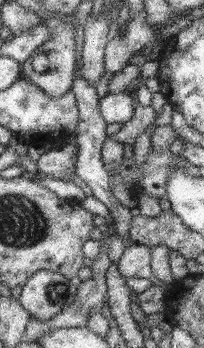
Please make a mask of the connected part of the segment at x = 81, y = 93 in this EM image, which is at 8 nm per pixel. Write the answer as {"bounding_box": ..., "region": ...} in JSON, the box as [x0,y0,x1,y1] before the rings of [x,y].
{"bounding_box":[71,77,135,247],"region":[[[82,77],[75,78],[71,90],[75,94],[79,112],[79,123],[75,131],[77,146],[79,146],[77,162],[75,162],[75,174],[91,188],[93,196],[109,208],[110,213],[115,218],[115,226],[113,228],[117,232],[116,234],[124,243],[125,247],[129,247],[135,243],[129,233],[133,215],[130,212],[126,212],[124,207],[115,200],[115,196],[111,192],[110,176],[105,168],[105,164],[103,164],[103,160],[101,160],[102,146],[108,137],[105,131],[108,123],[105,121],[100,110],[100,97],[97,94],[95,85],[87,83]]]}

